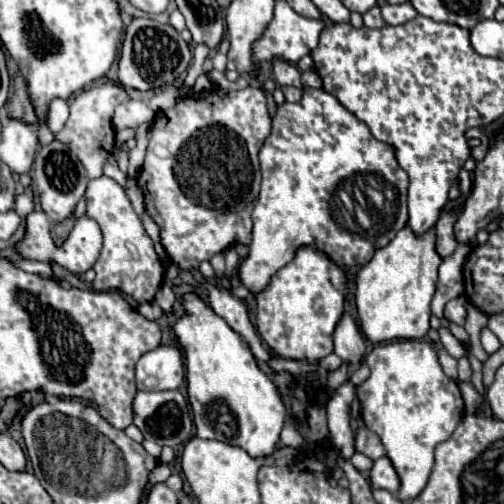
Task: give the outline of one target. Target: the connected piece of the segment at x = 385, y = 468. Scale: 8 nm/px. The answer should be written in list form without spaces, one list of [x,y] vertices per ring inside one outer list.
[[[380,457],[380,459],[374,461],[372,471],[370,471],[370,483],[372,483],[374,489],[386,489],[392,495],[398,493],[400,479],[398,479],[398,475],[396,475],[388,457]]]

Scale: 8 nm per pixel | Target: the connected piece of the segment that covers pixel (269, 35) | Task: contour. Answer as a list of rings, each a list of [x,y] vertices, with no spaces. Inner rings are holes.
[[[276,1],[272,23],[266,27],[264,35],[254,43],[254,57],[256,57],[256,61],[282,59],[282,61],[296,65],[304,55],[308,55],[318,45],[318,37],[320,37],[322,29],[324,29],[324,21],[306,19],[306,17],[298,15],[286,1]]]

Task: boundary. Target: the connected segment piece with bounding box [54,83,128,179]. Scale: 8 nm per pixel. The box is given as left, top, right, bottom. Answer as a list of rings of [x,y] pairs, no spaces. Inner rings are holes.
[[[116,83],[94,85],[70,99],[70,117],[66,125],[62,127],[62,131],[54,135],[54,139],[62,141],[76,153],[76,157],[82,161],[88,173],[88,179],[96,179],[102,175],[102,165],[114,151],[116,137],[114,137],[114,127],[112,127],[112,115],[114,115],[116,105],[120,105],[126,99],[128,99],[126,89]]]

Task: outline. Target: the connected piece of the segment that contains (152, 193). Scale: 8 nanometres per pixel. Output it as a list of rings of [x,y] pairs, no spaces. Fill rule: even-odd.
[[[246,87],[240,91],[212,89],[206,95],[180,97],[172,109],[156,113],[152,137],[146,149],[146,169],[142,165],[136,181],[144,193],[146,211],[160,225],[162,245],[180,269],[198,269],[198,265],[208,261],[214,253],[220,253],[236,243],[250,243],[250,213],[260,191],[258,151],[268,133],[270,115],[266,109],[264,91],[258,87]]]

